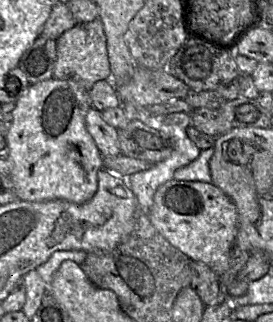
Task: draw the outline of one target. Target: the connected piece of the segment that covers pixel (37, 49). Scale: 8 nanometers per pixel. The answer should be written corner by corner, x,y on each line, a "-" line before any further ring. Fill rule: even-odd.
41,35
22,55
18,67
25,73
30,84
53,77
56,60
56,40

